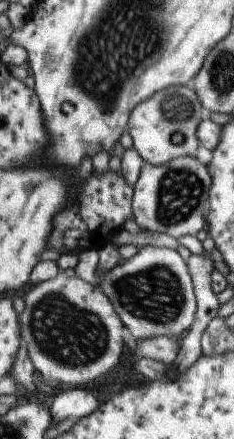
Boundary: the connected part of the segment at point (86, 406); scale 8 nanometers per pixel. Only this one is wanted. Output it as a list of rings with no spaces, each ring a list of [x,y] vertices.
[[[72,386],[70,389],[56,394],[50,407],[51,417],[54,419],[54,423],[62,423],[70,417],[84,419],[84,417],[96,413],[98,407],[100,407],[98,397],[94,397],[82,386]]]

